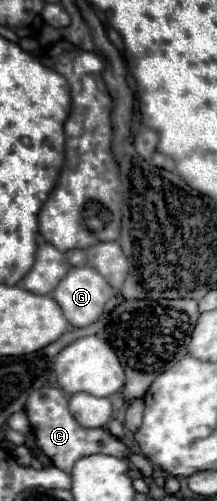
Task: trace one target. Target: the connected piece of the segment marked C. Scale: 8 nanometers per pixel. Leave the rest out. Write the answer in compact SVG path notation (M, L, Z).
M59 388L33 390L33 394L29 394L29 402L25 404L25 412L29 416L29 422L31 422L33 434L37 438L37 444L53 460L53 464L57 468L71 474L73 464L83 456L91 456L91 454L109 454L109 456L117 456L117 458L127 456L129 450L125 448L125 444L119 438L111 436L103 428L83 428L83 426L79 426L75 422L75 418L71 416L67 406L69 406L69 400Z

